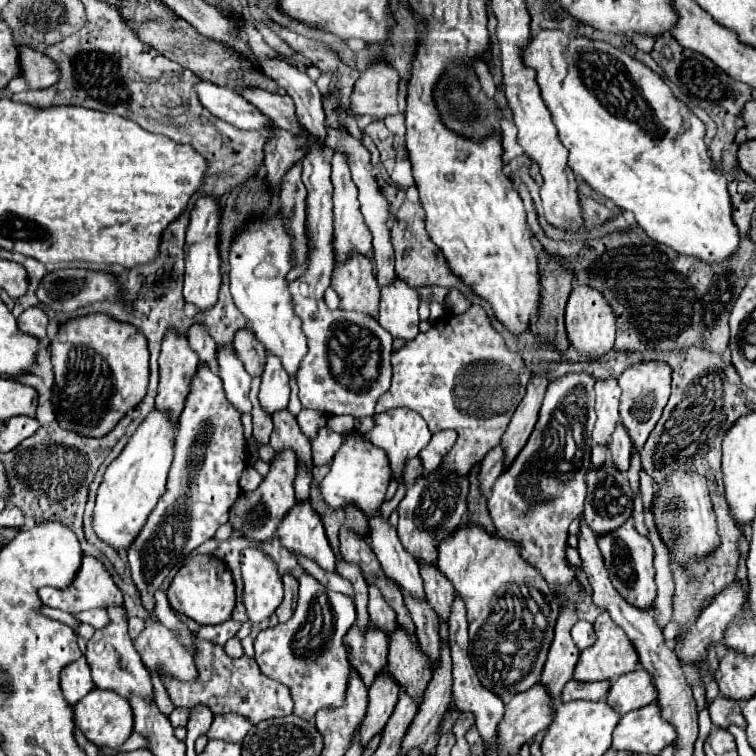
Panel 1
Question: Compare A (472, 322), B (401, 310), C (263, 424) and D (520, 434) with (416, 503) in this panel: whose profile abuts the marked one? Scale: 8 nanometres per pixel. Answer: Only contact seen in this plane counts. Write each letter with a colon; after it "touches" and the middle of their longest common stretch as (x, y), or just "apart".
A: touches (454, 469)
B: apart
C: apart
D: apart

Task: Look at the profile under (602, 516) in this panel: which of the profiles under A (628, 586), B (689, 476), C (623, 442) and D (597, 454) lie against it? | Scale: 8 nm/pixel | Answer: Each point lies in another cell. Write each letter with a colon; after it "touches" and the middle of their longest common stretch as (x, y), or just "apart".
A: touches (614, 527)
B: apart
C: touches (613, 462)
D: touches (603, 463)

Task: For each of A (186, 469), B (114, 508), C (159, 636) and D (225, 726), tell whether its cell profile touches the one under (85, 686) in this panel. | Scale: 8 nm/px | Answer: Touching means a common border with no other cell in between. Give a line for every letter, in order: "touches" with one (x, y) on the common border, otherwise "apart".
A: apart
B: apart
C: apart
D: apart

